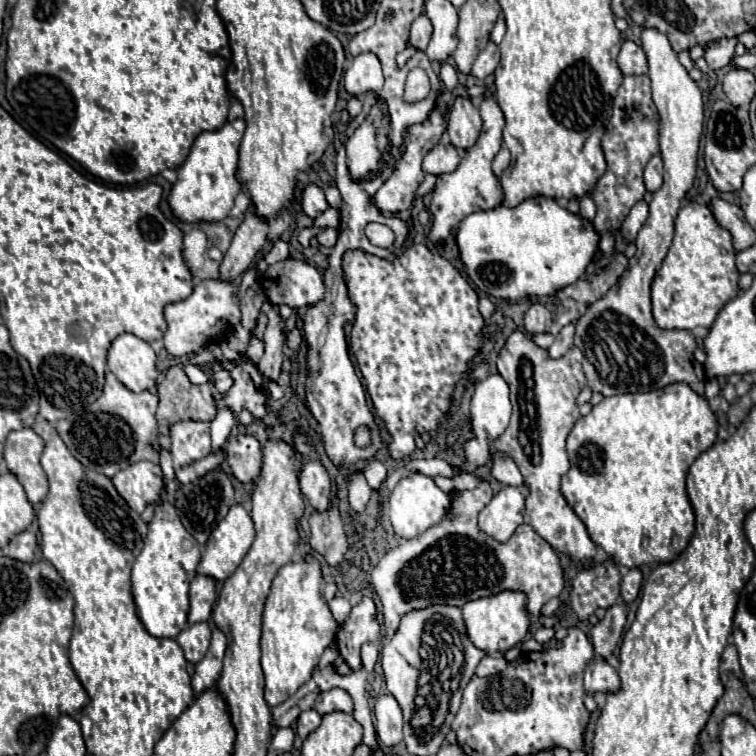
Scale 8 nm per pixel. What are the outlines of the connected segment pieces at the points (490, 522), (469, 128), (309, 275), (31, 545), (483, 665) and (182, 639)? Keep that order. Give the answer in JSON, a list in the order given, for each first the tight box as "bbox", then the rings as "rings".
[{"bbox":[480,484,530,542],"rings":[[[526,484],[504,486],[480,512],[480,530],[492,538],[498,538],[500,542],[506,542],[522,524],[528,492],[530,488]]]},{"bbox":[448,98,482,150],"rings":[[[456,98],[450,108],[450,120],[448,120],[448,136],[452,146],[460,150],[468,150],[478,142],[482,130],[482,118],[478,114],[478,108],[472,106],[468,98]]]},{"bbox":[260,258,324,308],"rings":[[[286,258],[264,272],[260,284],[272,304],[288,304],[290,308],[304,308],[324,298],[322,274],[300,260]]]},{"bbox":[8,530,38,562],"rings":[[[24,530],[22,534],[16,534],[10,542],[8,542],[8,556],[22,560],[22,562],[32,562],[34,560],[34,550],[38,546],[36,534],[32,530]]]},{"bbox":[476,656,508,678],"rings":[[[484,656],[476,668],[476,676],[484,678],[484,676],[492,676],[492,674],[500,674],[502,670],[506,670],[508,662],[504,658],[492,658],[492,656]]]},{"bbox":[176,622,212,662],"rings":[[[208,622],[192,624],[192,626],[184,628],[176,638],[176,642],[182,646],[188,662],[200,662],[204,658],[204,654],[208,652],[210,640],[212,640],[212,626]]]}]

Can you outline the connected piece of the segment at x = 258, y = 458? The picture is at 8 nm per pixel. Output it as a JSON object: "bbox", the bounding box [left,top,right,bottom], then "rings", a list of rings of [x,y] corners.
{"bbox":[224,434,262,484],"rings":[[[234,434],[228,438],[224,446],[224,454],[228,460],[228,466],[232,468],[232,474],[248,484],[258,478],[260,466],[262,466],[262,446],[260,442],[250,434]]]}

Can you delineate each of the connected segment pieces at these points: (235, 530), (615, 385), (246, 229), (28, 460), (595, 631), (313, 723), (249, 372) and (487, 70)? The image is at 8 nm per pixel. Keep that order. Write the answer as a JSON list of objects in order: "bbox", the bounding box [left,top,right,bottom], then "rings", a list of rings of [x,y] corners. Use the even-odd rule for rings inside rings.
[{"bbox":[198,504,254,582],"rings":[[[234,504],[230,508],[230,512],[226,514],[226,518],[212,530],[212,534],[210,534],[206,546],[204,546],[202,558],[198,562],[198,574],[208,576],[208,578],[212,578],[216,582],[224,582],[240,566],[240,562],[246,556],[246,550],[250,548],[252,540],[254,540],[252,518],[250,518],[250,514],[248,514],[248,510],[244,506]]]},{"bbox":[574,30,706,396],"rings":[[[642,30],[642,50],[648,58],[648,76],[652,80],[652,96],[660,114],[660,154],[664,160],[664,184],[654,192],[650,216],[636,236],[636,256],[630,260],[622,278],[608,290],[604,298],[594,302],[590,310],[576,322],[574,346],[584,352],[582,370],[586,386],[602,396],[628,392],[650,392],[668,384],[684,382],[696,394],[704,394],[706,376],[696,368],[696,340],[688,330],[662,330],[652,318],[650,288],[672,244],[674,218],[696,176],[696,158],[704,124],[704,100],[698,84],[678,62],[678,54],[658,30]]]},{"bbox":[220,208,268,284],"rings":[[[248,208],[244,222],[236,230],[232,244],[230,244],[230,248],[224,254],[224,260],[220,264],[220,280],[222,282],[232,284],[238,280],[238,276],[244,270],[248,270],[248,266],[252,264],[252,260],[260,252],[262,244],[266,242],[266,232],[268,232],[266,220],[258,218],[252,212],[252,208]]]},{"bbox":[4,428,48,504],"rings":[[[22,428],[10,432],[4,446],[6,466],[18,476],[32,504],[42,502],[48,494],[48,480],[40,466],[44,444],[46,442],[32,428]]]},{"bbox":[592,604,626,660],"rings":[[[614,604],[610,610],[606,610],[606,618],[600,620],[596,626],[592,626],[592,644],[600,658],[608,660],[616,648],[616,644],[622,638],[626,624],[626,606]]]},{"bbox":[296,708,322,740],"rings":[[[314,708],[304,710],[304,712],[298,716],[298,726],[296,726],[298,736],[304,740],[312,730],[316,730],[316,728],[320,726],[320,720],[322,720],[322,716],[320,716]]]},{"bbox":[214,362,268,420],"rings":[[[224,362],[226,370],[230,372],[234,384],[230,390],[222,396],[220,392],[214,390],[214,402],[216,408],[230,408],[234,414],[240,414],[244,408],[258,420],[264,420],[268,414],[266,408],[266,392],[264,392],[264,378],[260,370],[252,364],[240,364],[240,362]]]},{"bbox":[472,42,500,80],"rings":[[[488,42],[488,46],[478,54],[472,74],[482,80],[482,78],[490,76],[498,64],[500,64],[500,48],[494,42]]]}]

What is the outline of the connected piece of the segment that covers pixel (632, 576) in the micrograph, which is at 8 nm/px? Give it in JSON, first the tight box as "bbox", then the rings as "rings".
{"bbox":[620,568,642,604],"rings":[[[632,568],[620,582],[620,598],[624,604],[632,604],[640,592],[642,584],[642,572],[638,568]]]}

